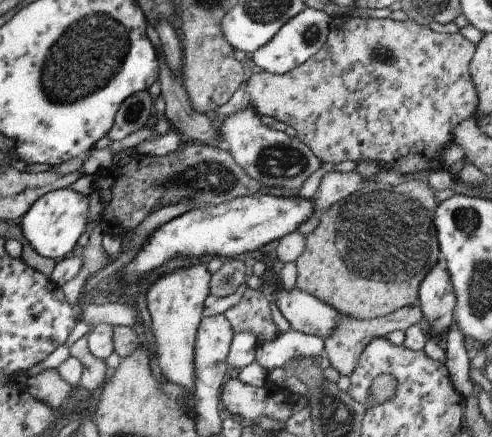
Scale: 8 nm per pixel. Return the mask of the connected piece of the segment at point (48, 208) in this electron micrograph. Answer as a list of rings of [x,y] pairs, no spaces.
[[[62,187],[48,191],[37,198],[22,215],[19,224],[24,238],[32,249],[40,256],[52,258],[55,262],[75,250],[76,240],[85,230],[86,220],[88,220],[87,197],[88,195]]]

